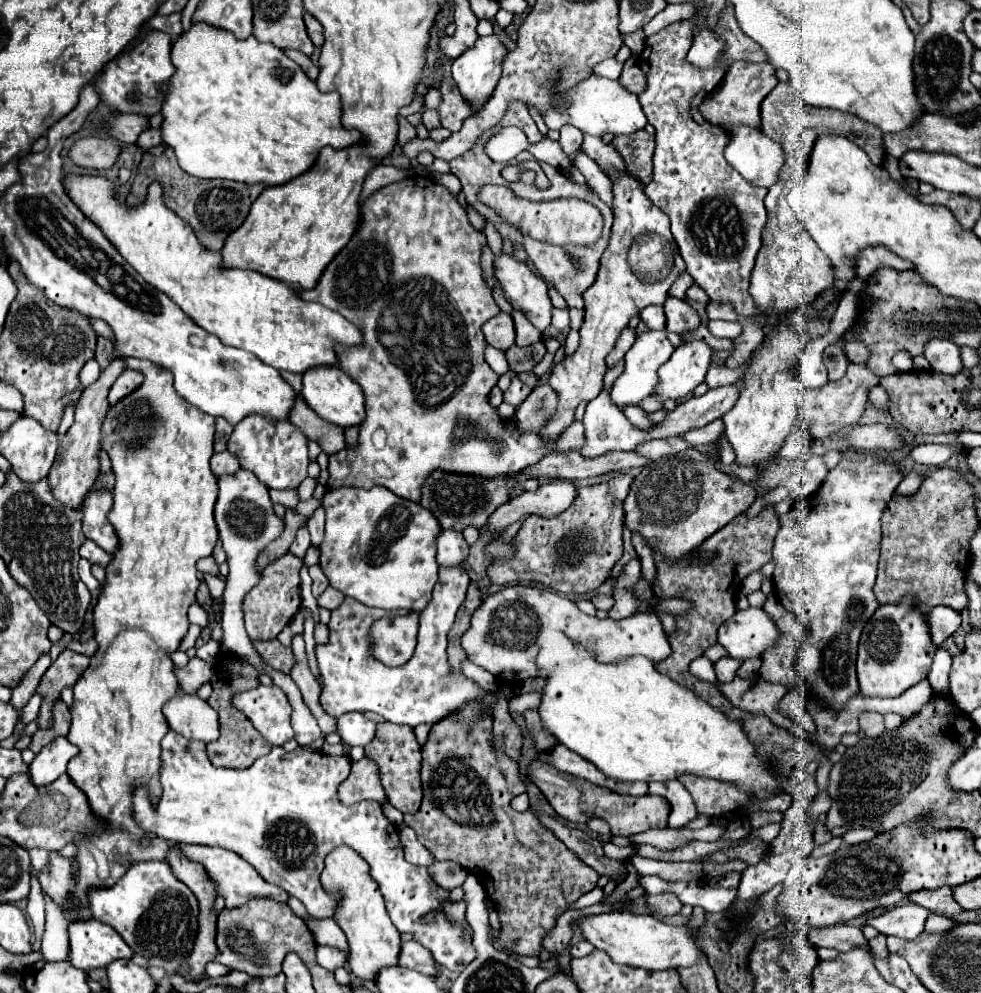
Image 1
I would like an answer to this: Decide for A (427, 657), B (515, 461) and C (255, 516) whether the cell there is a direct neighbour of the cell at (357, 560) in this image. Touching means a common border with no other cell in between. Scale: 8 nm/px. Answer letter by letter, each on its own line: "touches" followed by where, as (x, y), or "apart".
A: touches (373, 606)
B: touches (374, 486)
C: apart

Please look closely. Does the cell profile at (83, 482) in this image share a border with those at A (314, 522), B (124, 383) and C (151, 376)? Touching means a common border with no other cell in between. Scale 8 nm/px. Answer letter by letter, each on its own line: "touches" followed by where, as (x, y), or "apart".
A: apart
B: touches (112, 384)
C: touches (101, 425)

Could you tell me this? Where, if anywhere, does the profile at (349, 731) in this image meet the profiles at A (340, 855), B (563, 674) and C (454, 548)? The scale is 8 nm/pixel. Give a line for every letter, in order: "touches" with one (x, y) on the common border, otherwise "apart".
A: apart
B: apart
C: apart

